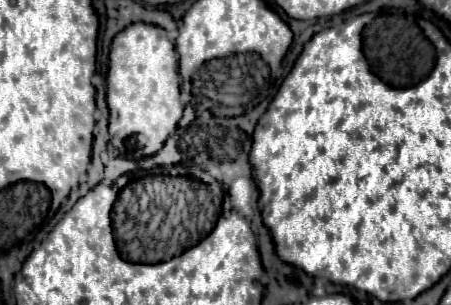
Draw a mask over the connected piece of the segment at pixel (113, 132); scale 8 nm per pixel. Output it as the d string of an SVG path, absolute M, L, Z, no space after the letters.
M133 23L129 25L127 29L123 29L121 33L117 33L111 41L111 51L109 51L109 73L107 73L107 107L109 107L109 137L111 137L111 143L115 141L121 141L119 145L125 147L125 139L131 137L131 135L139 135L139 151L143 151L145 155L143 157L153 157L165 143L165 139L175 131L179 119L181 119L181 113L183 109L177 109L177 61L175 61L175 51L173 51L173 43L167 39L165 31L157 25L147 25L147 23Z

